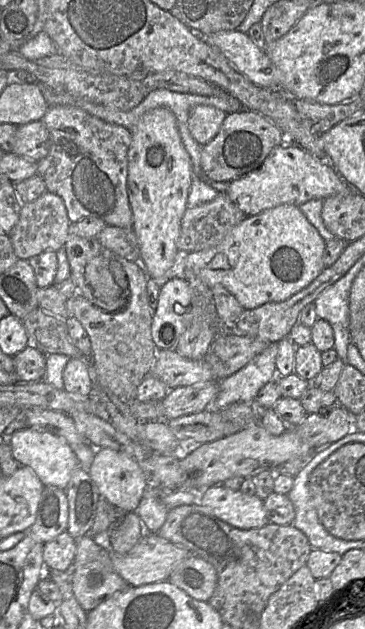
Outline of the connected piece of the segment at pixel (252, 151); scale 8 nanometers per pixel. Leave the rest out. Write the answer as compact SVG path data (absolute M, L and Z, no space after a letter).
M242 109L227 114L217 135L201 148L202 170L213 181L231 182L260 167L284 138L279 128L256 111Z

